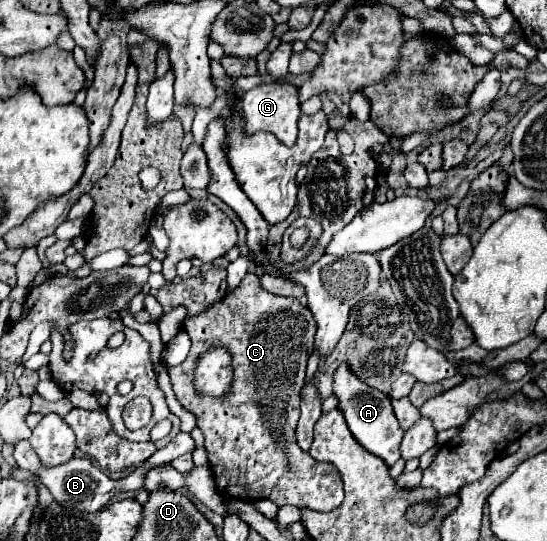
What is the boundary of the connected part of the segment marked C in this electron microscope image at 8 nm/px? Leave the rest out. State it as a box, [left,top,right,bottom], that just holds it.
[167,273,343,511]

